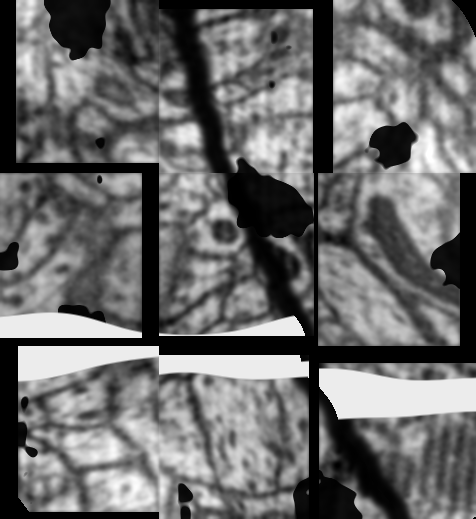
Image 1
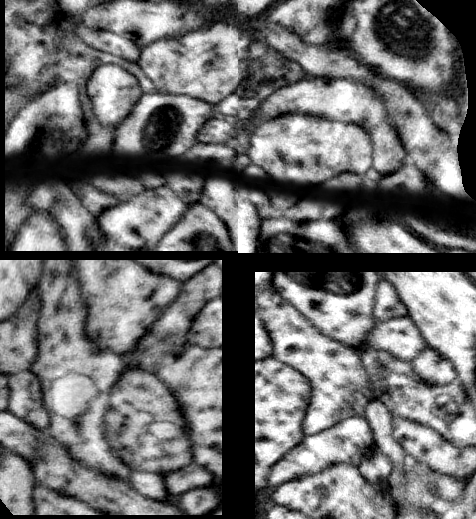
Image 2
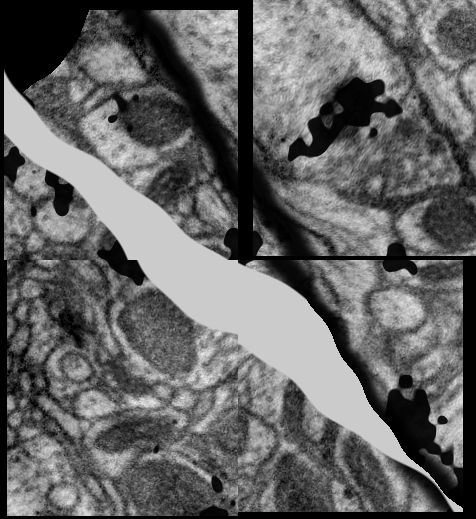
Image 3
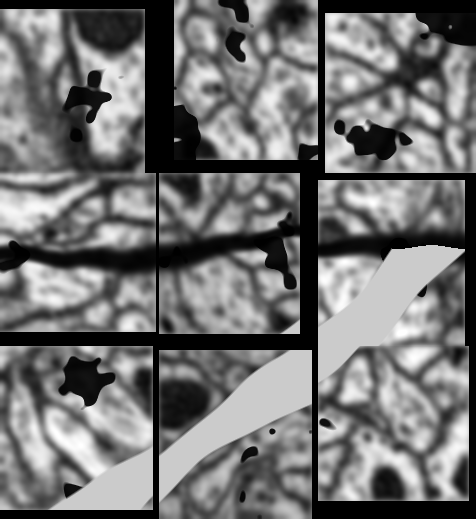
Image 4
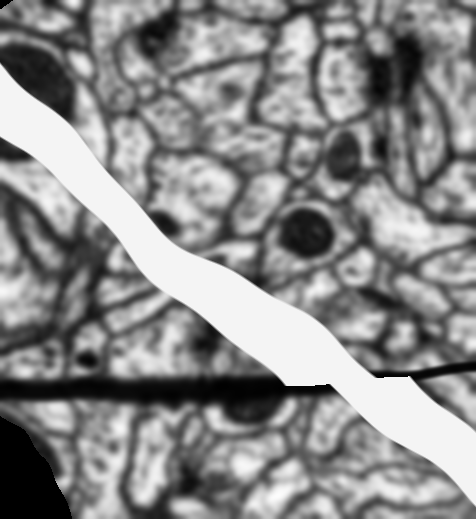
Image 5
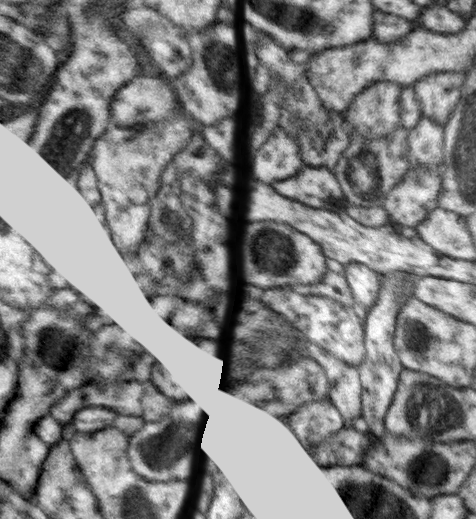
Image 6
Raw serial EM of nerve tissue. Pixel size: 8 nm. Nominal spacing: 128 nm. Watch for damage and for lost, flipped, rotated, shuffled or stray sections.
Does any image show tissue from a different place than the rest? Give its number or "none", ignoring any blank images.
3

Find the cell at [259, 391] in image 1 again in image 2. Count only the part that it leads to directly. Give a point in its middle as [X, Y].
[262, 400]

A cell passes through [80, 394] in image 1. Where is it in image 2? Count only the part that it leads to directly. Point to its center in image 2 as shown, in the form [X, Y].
[23, 401]

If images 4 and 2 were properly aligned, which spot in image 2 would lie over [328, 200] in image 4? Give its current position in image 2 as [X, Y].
[186, 372]

